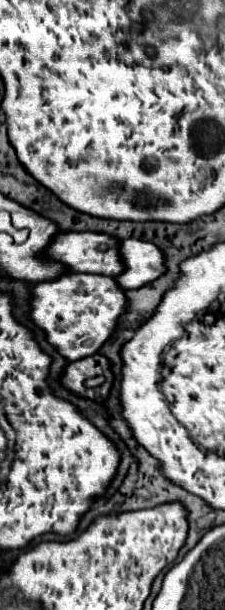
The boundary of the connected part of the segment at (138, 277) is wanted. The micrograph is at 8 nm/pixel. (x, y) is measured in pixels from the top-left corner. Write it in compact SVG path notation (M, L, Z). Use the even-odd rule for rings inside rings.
M128 238L120 240L118 254L124 264L124 272L114 276L116 284L124 290L140 288L160 274L164 274L164 262L160 262L160 250L152 246L152 242Z

